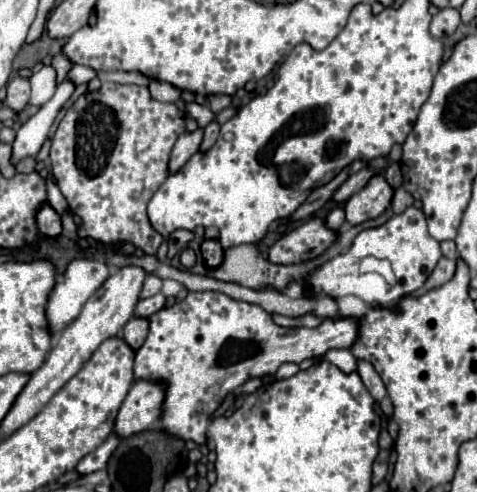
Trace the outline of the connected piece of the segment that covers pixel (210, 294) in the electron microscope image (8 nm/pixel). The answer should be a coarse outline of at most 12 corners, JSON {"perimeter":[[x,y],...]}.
{"perimeter":[[189,291],[149,317],[135,379],[161,427],[205,443],[213,411],[285,361],[349,349],[359,317],[279,327]]}

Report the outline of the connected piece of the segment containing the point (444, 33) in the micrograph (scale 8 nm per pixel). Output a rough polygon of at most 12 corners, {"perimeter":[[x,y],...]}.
{"perimeter":[[441,9],[431,21],[431,35],[447,39],[459,23],[459,9]]}

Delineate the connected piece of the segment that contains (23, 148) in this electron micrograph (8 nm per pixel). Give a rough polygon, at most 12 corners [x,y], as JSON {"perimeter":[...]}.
{"perimeter":[[63,79],[51,101],[21,125],[11,163],[35,157],[77,85]]}

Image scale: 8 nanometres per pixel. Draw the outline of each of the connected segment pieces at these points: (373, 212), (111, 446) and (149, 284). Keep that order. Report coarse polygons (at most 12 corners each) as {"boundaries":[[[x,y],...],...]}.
{"boundaries":[[[381,173],[345,203],[347,223],[379,217],[393,189]],[[111,433],[91,455],[79,461],[77,471],[89,475],[105,469],[119,445]],[[147,275],[141,299],[159,293],[161,281],[157,275]]]}

